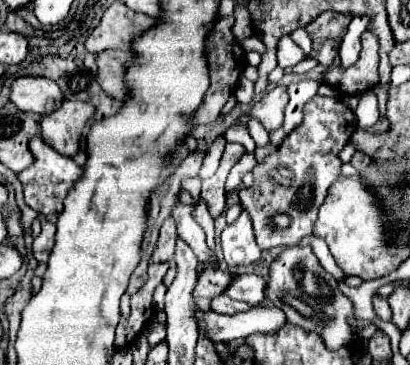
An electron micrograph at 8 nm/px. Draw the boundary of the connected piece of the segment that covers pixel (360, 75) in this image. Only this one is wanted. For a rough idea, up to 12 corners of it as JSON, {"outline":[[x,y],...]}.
{"outline":[[361,37],[353,67],[330,68],[325,83],[355,95],[379,83],[379,41]]}

